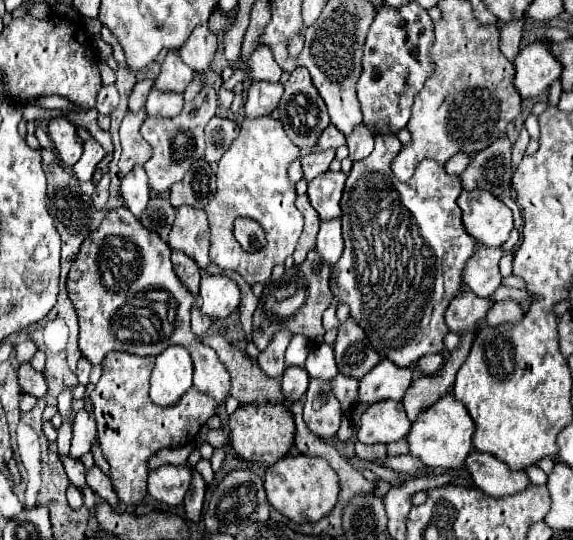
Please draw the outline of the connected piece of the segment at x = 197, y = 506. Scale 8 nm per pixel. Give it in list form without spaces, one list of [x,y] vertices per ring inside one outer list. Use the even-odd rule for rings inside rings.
[[[194,470],[192,472],[192,484],[190,490],[184,498],[184,510],[186,510],[186,518],[190,522],[198,522],[200,514],[202,514],[202,506],[204,506],[204,490],[206,490],[206,482],[204,478]]]

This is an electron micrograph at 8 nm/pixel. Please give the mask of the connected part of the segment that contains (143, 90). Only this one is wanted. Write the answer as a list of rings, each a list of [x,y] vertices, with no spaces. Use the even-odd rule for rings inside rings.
[[[148,78],[136,82],[132,88],[132,94],[130,94],[130,100],[128,100],[128,108],[134,108],[134,112],[138,112],[138,108],[142,108],[146,104],[146,96],[148,96],[150,88],[152,88],[152,80],[148,80]]]

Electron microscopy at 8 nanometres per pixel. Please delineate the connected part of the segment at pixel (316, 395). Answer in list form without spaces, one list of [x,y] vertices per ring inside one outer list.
[[[310,380],[310,386],[306,390],[304,420],[308,428],[314,430],[320,438],[332,438],[332,434],[338,432],[342,410],[338,398],[332,392],[332,380]]]

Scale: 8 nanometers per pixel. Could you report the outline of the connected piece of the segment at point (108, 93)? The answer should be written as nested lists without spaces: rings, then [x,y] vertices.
[[[104,86],[98,92],[98,100],[96,100],[98,114],[110,114],[118,106],[118,100],[120,100],[120,94],[118,94],[116,86]]]

